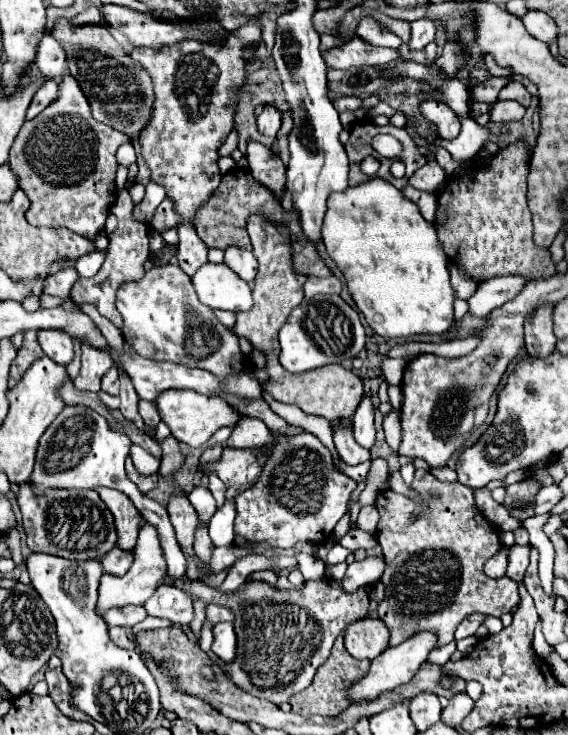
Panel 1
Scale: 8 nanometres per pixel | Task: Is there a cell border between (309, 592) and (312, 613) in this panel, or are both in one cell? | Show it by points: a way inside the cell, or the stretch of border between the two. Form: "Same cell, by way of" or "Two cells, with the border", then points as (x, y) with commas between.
Same cell, by way of (311, 603)

